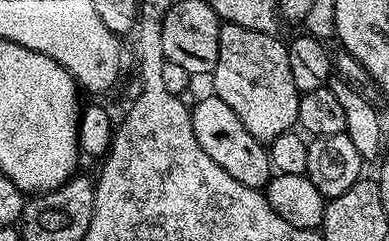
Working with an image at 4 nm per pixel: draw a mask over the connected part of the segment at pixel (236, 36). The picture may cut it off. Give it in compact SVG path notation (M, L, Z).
M219 25L219 53L213 73L213 92L241 118L241 126L253 134L253 138L269 142L296 127L299 115L297 106L301 93L293 82L293 70L289 70L287 44L270 32L249 30L245 26Z

